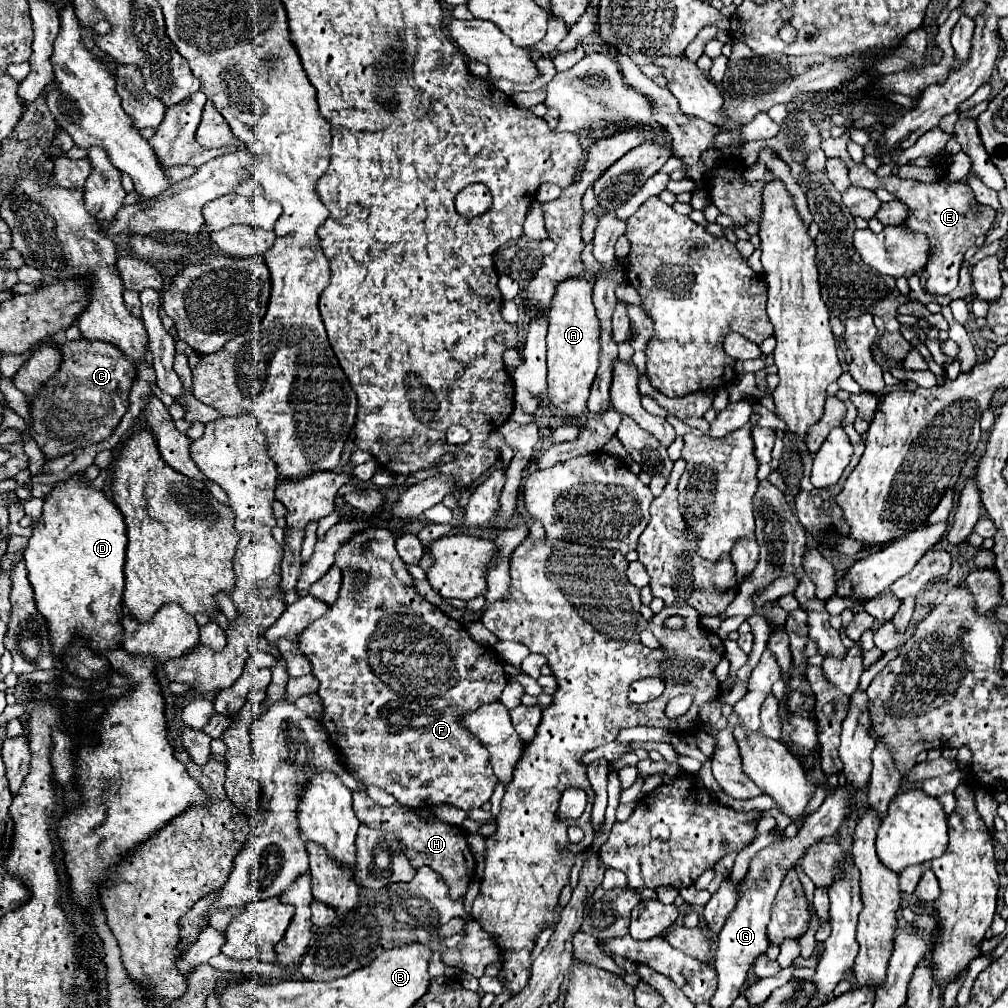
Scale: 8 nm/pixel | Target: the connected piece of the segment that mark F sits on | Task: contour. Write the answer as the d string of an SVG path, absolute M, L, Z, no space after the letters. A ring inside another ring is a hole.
M368 528L362 534L356 534L350 542L346 542L338 552L336 552L336 564L342 568L342 588L338 594L338 600L334 602L334 606L330 606L330 610L318 618L316 622L312 622L304 634L300 634L298 638L298 648L300 652L310 660L312 664L312 674L320 680L320 688L318 688L318 696L322 698L324 704L324 714L322 714L322 724L332 740L332 744L346 756L346 768L350 770L350 774L364 786L378 786L382 790L386 790L388 794L392 794L402 806L410 806L410 808L434 808L438 804L450 804L456 806L464 812L470 812L472 808L480 808L484 802L490 800L492 790L496 786L496 778L494 772L490 768L490 754L488 750L484 750L484 746L480 744L480 740L466 730L462 718L464 714L474 712L478 706L482 704L492 704L498 702L504 686L506 686L506 674L504 674L504 666L502 660L498 660L496 652L474 642L466 628L448 618L444 612L440 612L436 606L432 606L428 600L424 600L422 596L416 594L416 588L412 584L412 576L408 574L408 570L404 568L404 562L400 560L396 548L394 548L396 536L386 530L386 528Z

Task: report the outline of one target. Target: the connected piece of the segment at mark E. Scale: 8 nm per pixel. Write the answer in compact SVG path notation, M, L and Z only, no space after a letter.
M844 132L840 138L828 138L824 140L820 146L826 154L826 158L842 158L842 162L846 162L848 168L848 178L852 186L862 186L862 188L870 188L870 190L878 190L878 188L886 188L888 192L892 192L898 200L902 200L908 208L910 208L910 216L906 220L906 226L914 232L924 232L930 238L930 246L932 246L932 254L930 254L930 262L926 266L926 272L930 272L928 280L926 280L926 290L930 294L948 294L958 286L958 272L964 260L964 252L974 246L974 240L982 234L986 234L992 224L994 224L994 216L996 212L988 206L982 206L972 210L976 198L974 192L968 184L960 184L960 182L952 182L946 184L944 178L940 178L934 184L924 184L918 180L902 180L900 176L886 176L886 178L878 178L874 172L870 172L864 164L854 164L846 152L846 144L848 144L848 132Z

